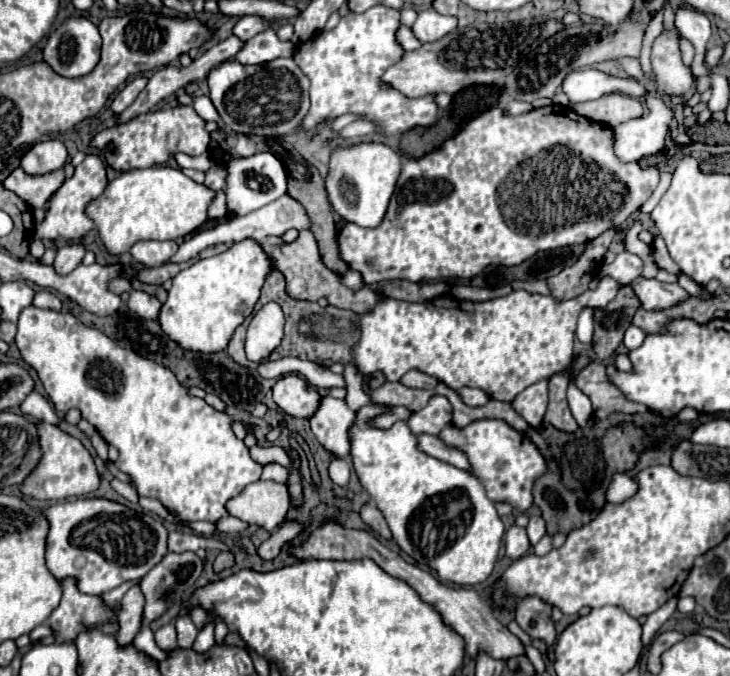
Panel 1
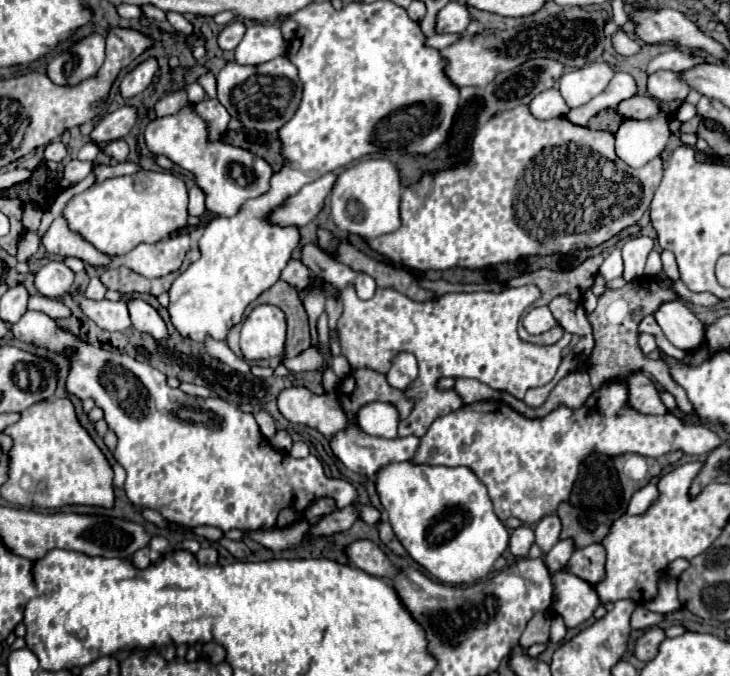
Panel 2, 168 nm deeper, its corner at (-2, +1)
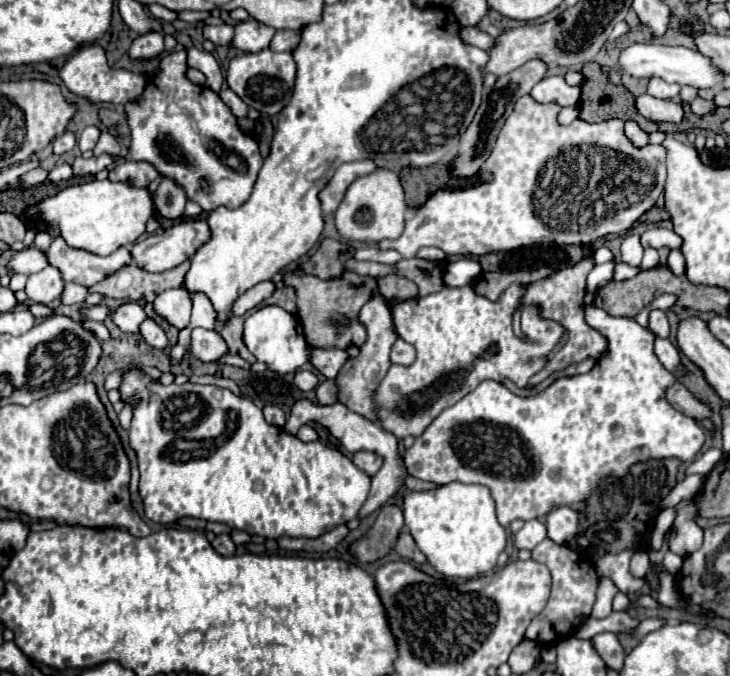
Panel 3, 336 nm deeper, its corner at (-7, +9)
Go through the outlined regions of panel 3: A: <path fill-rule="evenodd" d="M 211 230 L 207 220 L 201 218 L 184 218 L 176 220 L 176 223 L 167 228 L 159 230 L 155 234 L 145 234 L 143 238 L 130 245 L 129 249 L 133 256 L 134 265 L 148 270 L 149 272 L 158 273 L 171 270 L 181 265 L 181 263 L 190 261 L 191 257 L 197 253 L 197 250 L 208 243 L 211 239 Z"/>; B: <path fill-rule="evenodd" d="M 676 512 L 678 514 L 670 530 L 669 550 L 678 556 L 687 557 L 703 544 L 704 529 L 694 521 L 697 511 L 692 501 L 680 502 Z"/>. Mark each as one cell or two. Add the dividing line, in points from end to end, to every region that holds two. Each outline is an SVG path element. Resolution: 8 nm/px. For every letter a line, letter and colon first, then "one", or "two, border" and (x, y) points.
A: one
B: one

